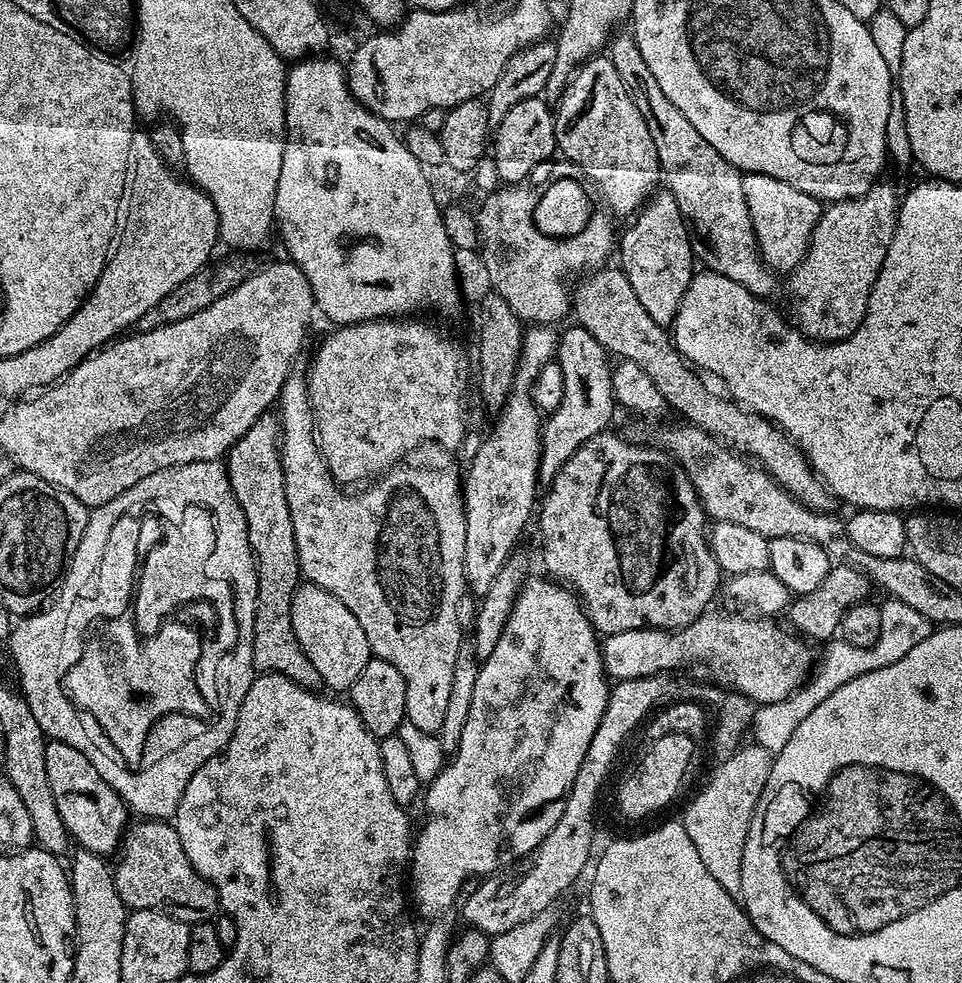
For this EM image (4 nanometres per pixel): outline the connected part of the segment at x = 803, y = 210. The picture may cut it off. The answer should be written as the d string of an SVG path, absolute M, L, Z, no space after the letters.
M757 172L744 176L742 190L746 190L746 206L750 210L760 257L777 274L792 272L808 252L814 226L818 226L822 215L821 201L810 194L802 194L802 190L794 190L790 182L782 182Z

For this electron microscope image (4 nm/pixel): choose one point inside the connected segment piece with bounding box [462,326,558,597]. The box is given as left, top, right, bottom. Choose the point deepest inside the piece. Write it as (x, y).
(499, 489)

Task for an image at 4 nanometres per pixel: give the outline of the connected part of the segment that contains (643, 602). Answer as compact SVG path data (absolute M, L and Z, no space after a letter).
M605 430L599 432L597 436L587 440L587 442L583 444L580 449L576 451L576 453L574 453L568 461L565 462L562 467L560 467L558 474L552 479L551 484L547 485L545 492L548 493L546 493L545 496L543 493L542 503L538 508L538 520L540 516L540 544L542 547L544 547L544 568L546 571L548 571L545 573L547 573L551 579L557 582L563 582L565 585L571 586L574 589L576 595L580 598L581 604L584 606L584 613L588 615L588 620L592 624L593 628L596 629L597 633L613 636L622 630L638 630L639 628L667 628L669 630L679 630L686 627L690 622L697 620L698 617L701 616L704 611L706 611L709 605L711 605L708 603L710 603L712 598L715 596L716 590L719 588L719 586L721 589L722 586L722 580L720 584L720 579L722 579L720 567L714 558L714 554L708 549L704 508L700 505L700 499L694 490L694 486L690 482L690 478L686 474L686 470L679 462L675 460L671 454L669 454L669 452L665 452L664 449L659 446L653 446L653 448L651 448L651 446L648 444L635 444L635 442L632 440L623 440L623 438L620 437L618 433L612 431L613 430Z

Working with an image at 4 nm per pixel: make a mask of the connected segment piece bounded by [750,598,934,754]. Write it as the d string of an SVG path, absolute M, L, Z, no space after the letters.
M885 599L880 604L882 614L882 634L878 636L878 642L874 646L852 646L850 642L836 638L827 645L824 652L824 661L819 661L818 667L813 671L808 683L803 684L796 692L791 692L786 698L782 698L773 704L765 704L757 707L754 714L754 722L750 729L751 739L758 746L762 746L770 753L778 753L782 746L786 746L786 741L794 730L798 730L798 725L809 716L838 686L846 686L846 682L854 682L862 674L870 674L874 670L882 670L882 666L894 666L898 658L906 658L918 642L922 642L934 630L931 620L927 620L914 610L914 606L906 606L906 602Z

